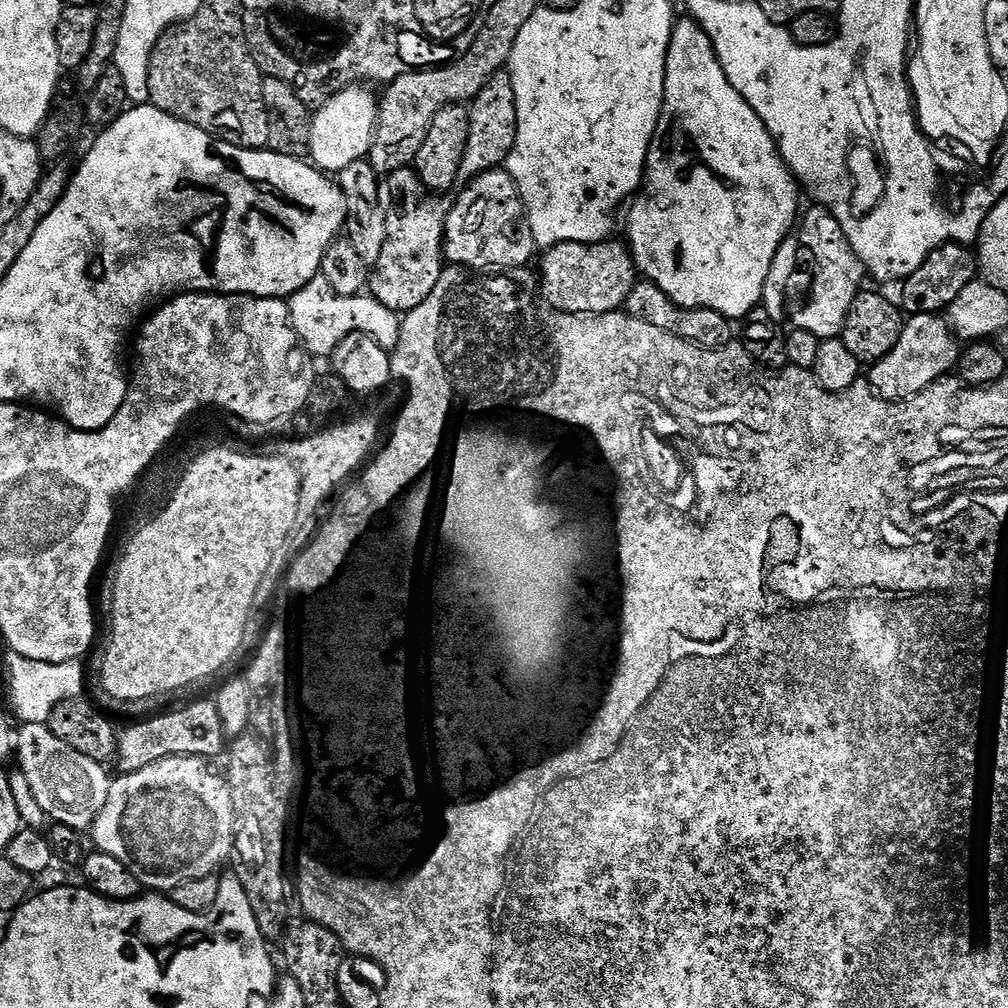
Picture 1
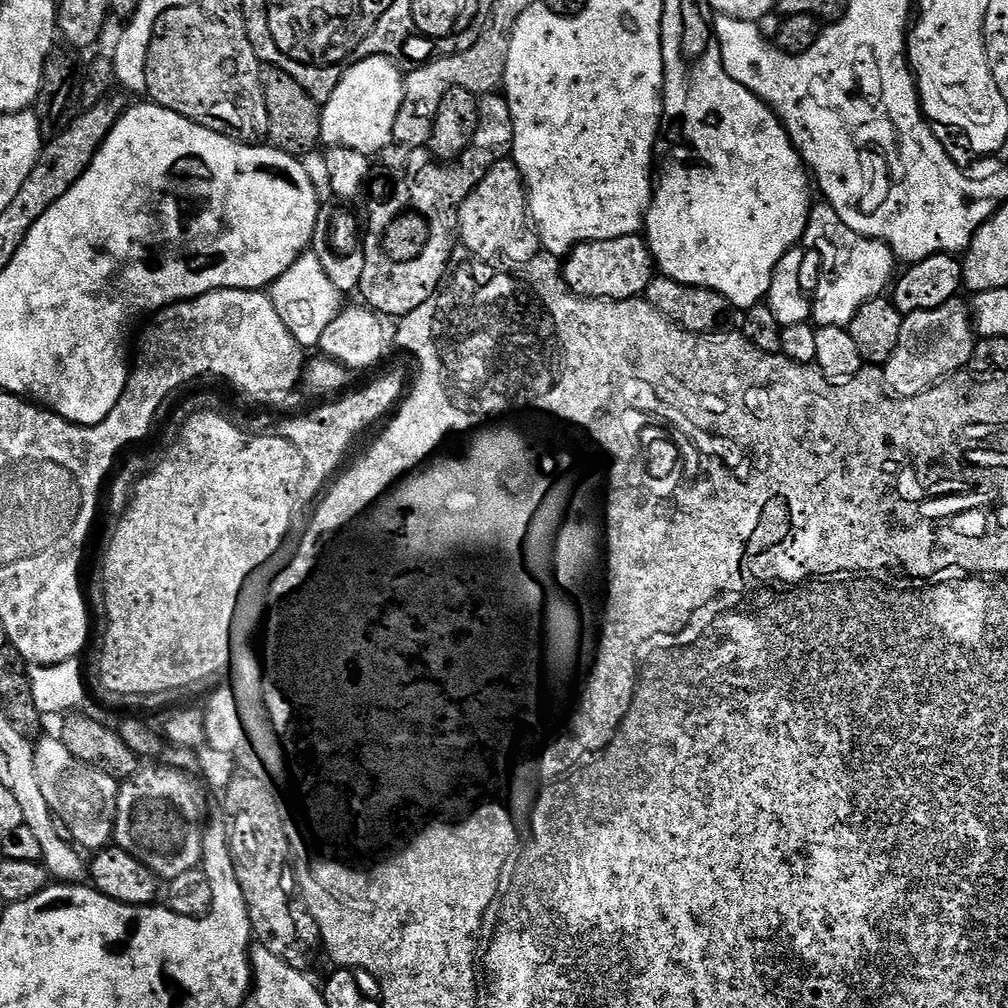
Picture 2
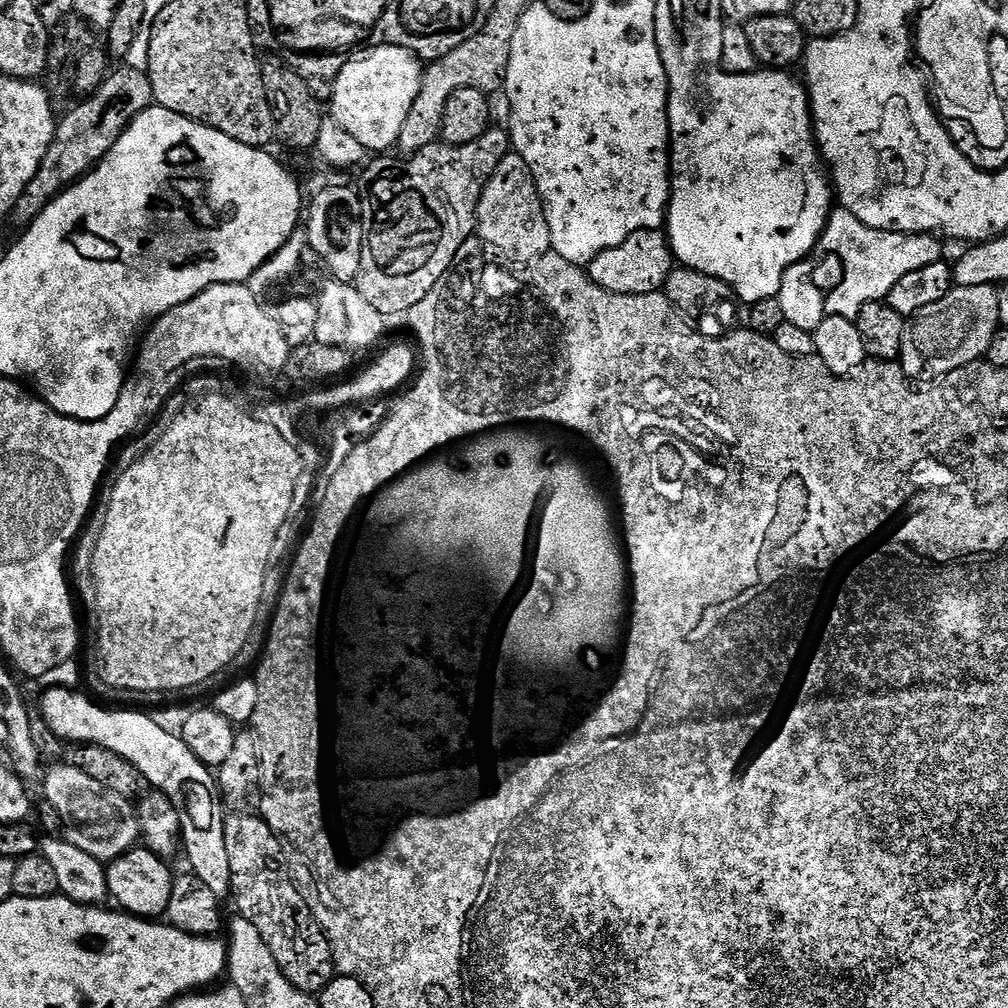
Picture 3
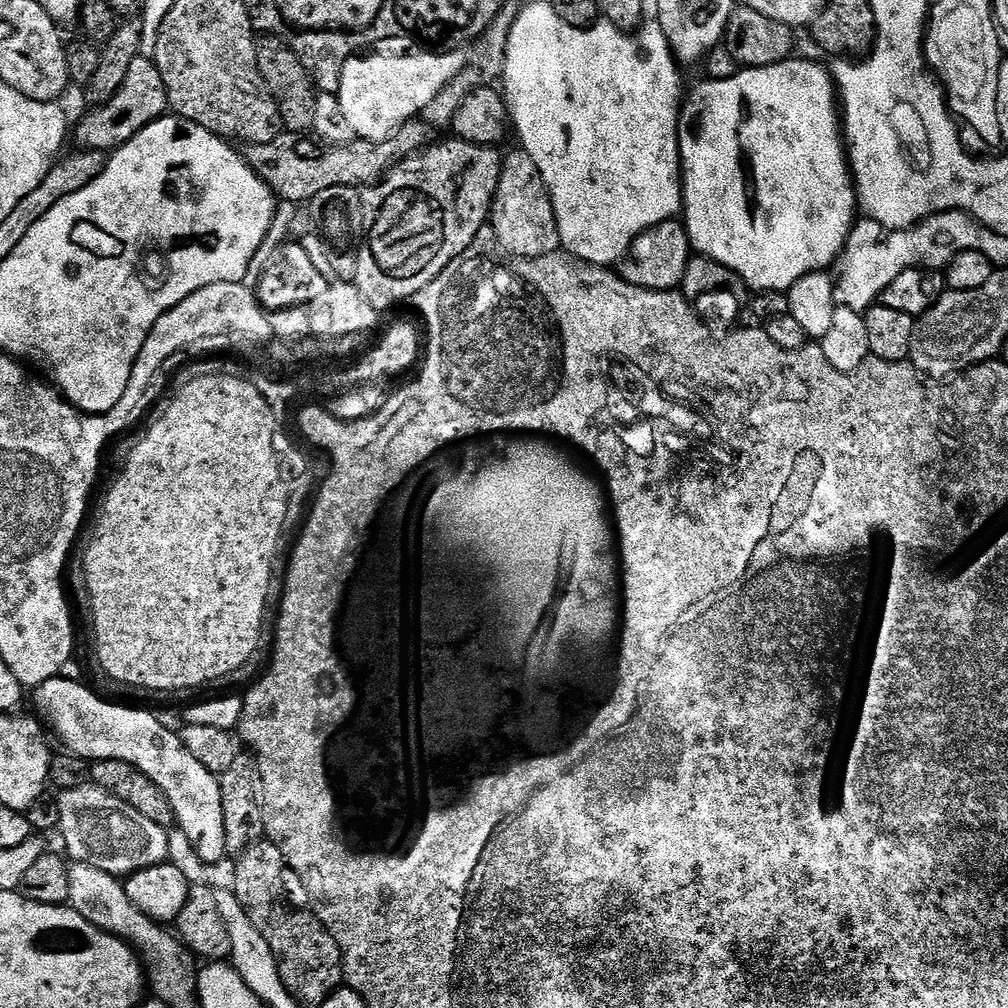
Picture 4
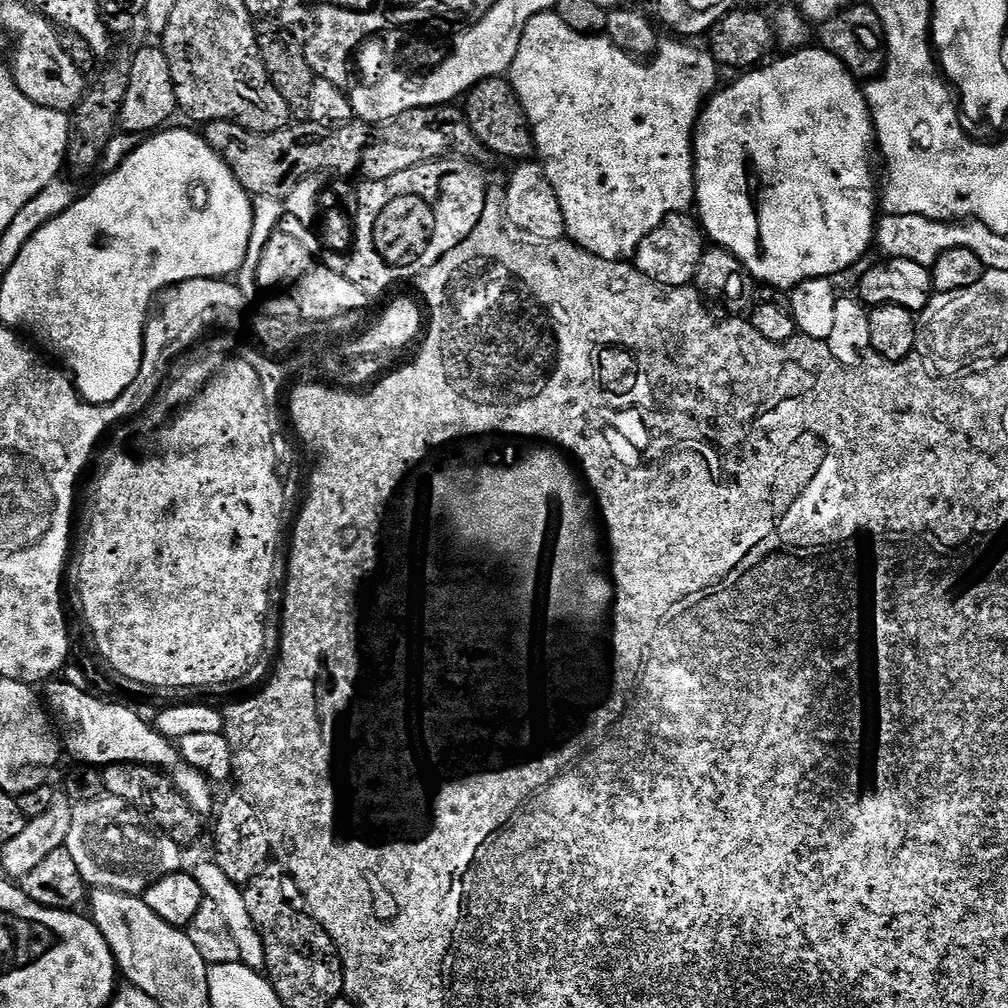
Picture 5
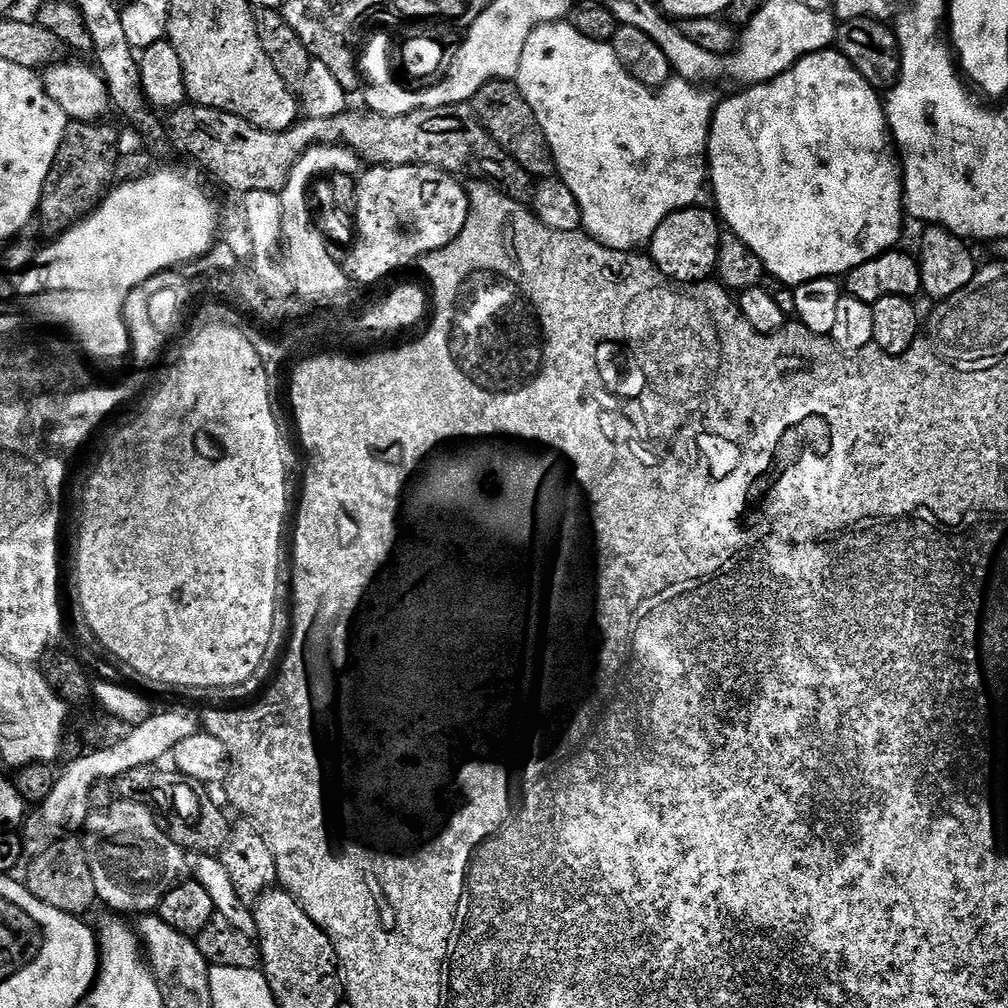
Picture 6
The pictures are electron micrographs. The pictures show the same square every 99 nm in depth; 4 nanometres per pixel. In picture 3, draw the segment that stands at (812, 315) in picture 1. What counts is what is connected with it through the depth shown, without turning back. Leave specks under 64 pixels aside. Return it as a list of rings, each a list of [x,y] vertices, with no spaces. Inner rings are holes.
[[[833,207],[828,216],[828,225],[820,235],[819,247],[833,252],[840,259],[844,273],[832,289],[827,289],[824,297],[825,313],[855,320],[867,304],[887,301],[890,290],[894,290],[894,286],[898,286],[906,274],[914,274],[914,270],[922,270],[922,266],[930,266],[942,259],[945,255],[944,248],[939,242],[941,243],[939,239],[925,238],[920,234],[871,228],[858,222],[850,210]]]

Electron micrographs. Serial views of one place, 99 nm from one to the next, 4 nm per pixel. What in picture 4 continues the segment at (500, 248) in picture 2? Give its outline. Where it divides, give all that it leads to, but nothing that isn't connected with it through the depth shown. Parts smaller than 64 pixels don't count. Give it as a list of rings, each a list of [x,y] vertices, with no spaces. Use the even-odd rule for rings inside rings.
[[[522,150],[515,151],[505,155],[500,165],[498,186],[492,199],[490,228],[492,224],[497,242],[512,255],[509,257],[533,260],[560,248],[558,226],[550,194],[542,182],[542,174],[538,174],[538,166],[534,166],[534,158]]]

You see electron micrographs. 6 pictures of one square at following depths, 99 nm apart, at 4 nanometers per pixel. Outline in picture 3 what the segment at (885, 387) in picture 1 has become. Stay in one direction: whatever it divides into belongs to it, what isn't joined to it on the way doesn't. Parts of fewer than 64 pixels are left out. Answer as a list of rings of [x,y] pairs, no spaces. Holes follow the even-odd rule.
[[[995,284],[986,286],[953,287],[934,306],[918,310],[907,321],[902,350],[898,361],[909,381],[917,382],[923,376],[943,378],[949,372],[967,364],[983,361],[1002,325],[998,314],[1000,294]]]

